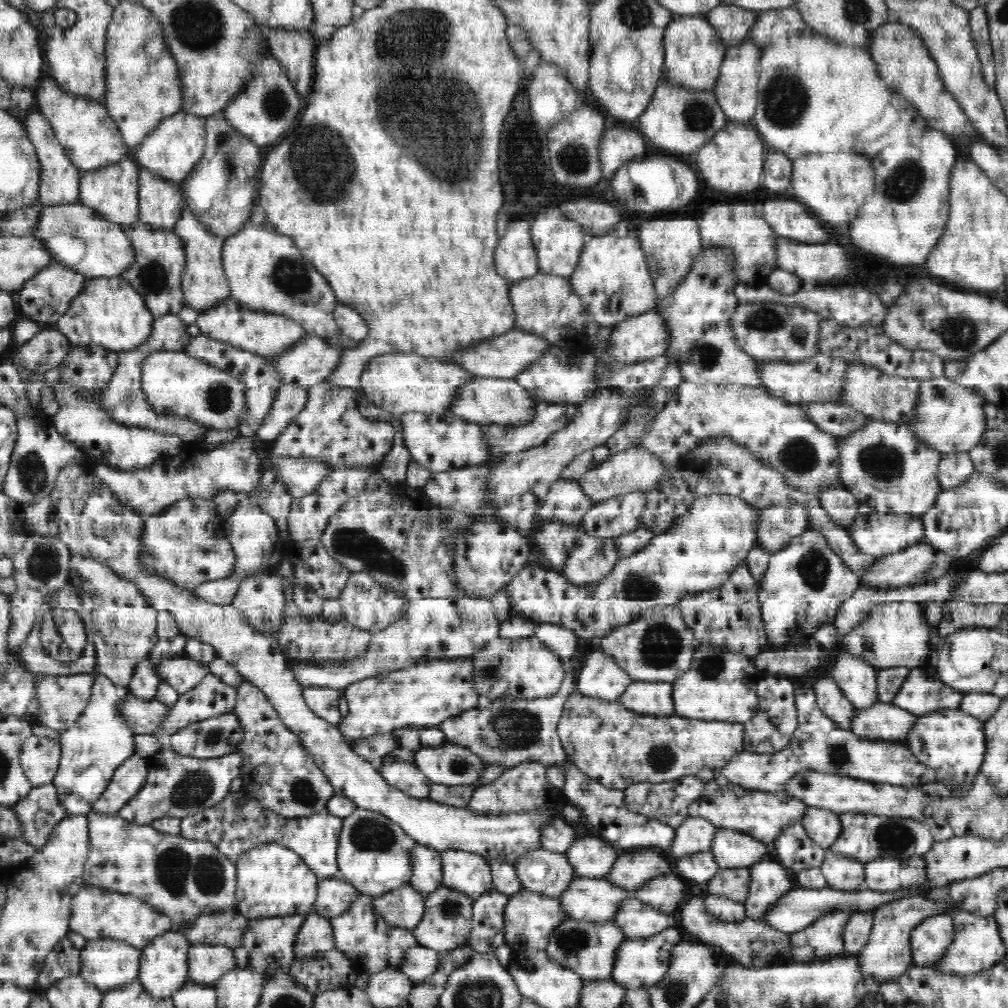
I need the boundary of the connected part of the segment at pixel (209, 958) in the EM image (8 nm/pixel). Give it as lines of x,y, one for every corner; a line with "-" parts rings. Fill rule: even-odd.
198,944
188,952
189,981
214,986
226,972
236,969
234,949
220,945

